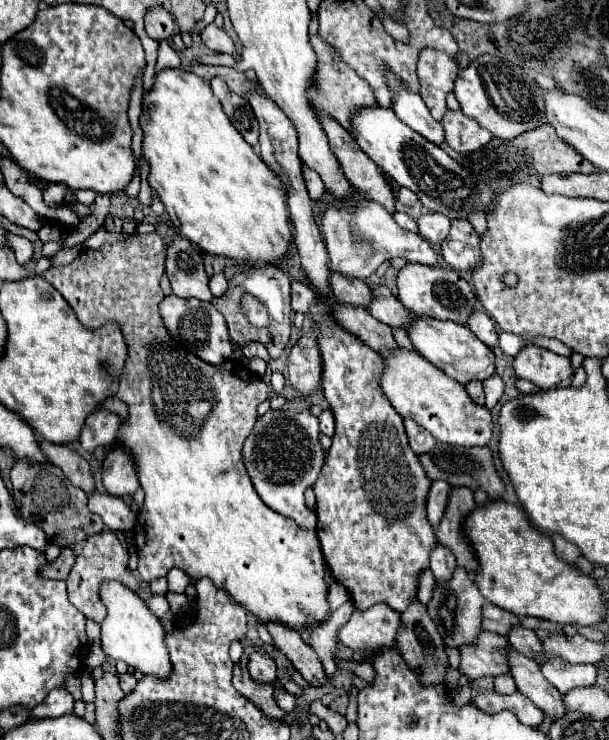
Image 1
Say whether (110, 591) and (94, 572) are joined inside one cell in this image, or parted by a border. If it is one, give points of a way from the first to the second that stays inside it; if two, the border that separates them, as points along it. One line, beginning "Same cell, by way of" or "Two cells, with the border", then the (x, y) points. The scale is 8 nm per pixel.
Two cells, with the border (100, 625), (106, 616), (106, 608), (100, 599), (100, 587), (105, 580), (120, 580), (123, 581), (123, 584), (126, 584), (126, 587), (138, 591)

